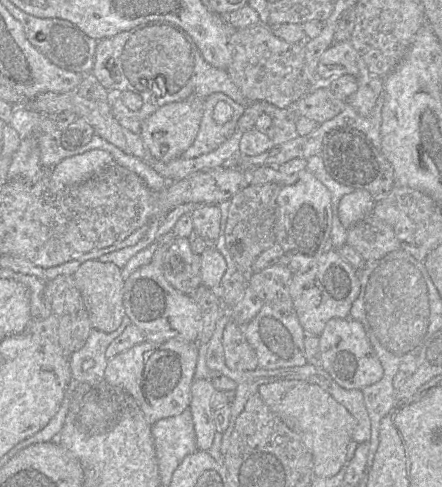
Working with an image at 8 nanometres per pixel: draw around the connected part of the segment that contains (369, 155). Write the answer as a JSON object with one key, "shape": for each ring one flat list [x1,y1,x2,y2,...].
{"shape":[[344,127,330,132,322,143,321,157,327,173,338,183,356,191,367,191,375,202,383,200,394,187,391,164,362,131]]}

